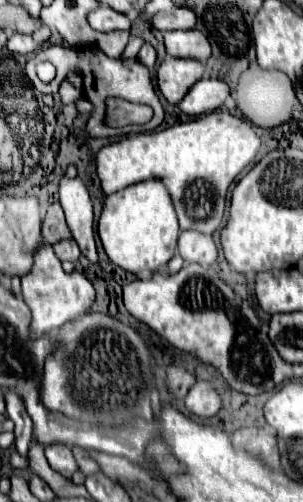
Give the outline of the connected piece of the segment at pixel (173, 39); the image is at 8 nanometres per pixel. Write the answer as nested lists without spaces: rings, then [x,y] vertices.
[[[199,30],[165,32],[165,48],[173,58],[193,58],[201,62],[207,62],[211,58],[211,44]]]

